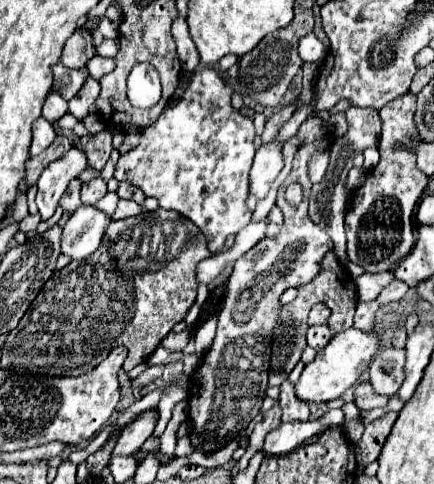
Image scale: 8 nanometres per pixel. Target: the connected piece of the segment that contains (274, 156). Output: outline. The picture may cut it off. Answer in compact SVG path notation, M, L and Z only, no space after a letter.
M273 138L267 144L261 144L257 148L253 168L251 168L251 194L257 198L267 196L273 180L283 168L283 142L279 138Z

